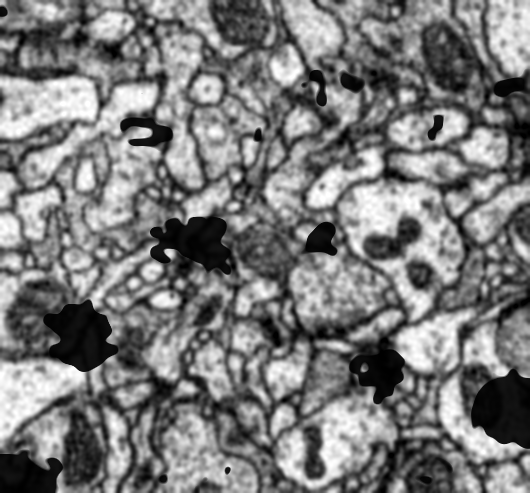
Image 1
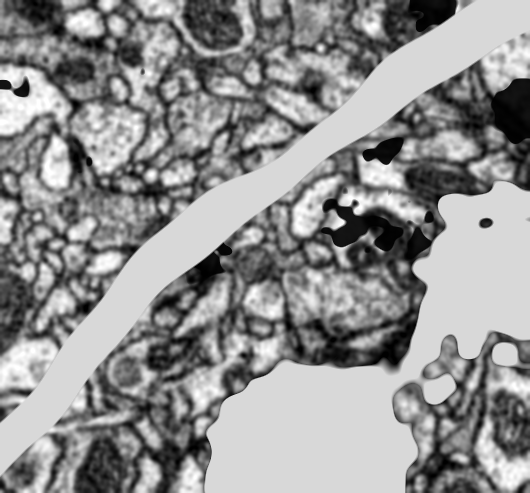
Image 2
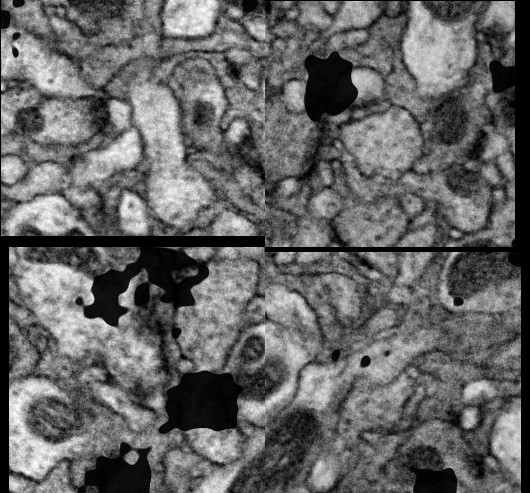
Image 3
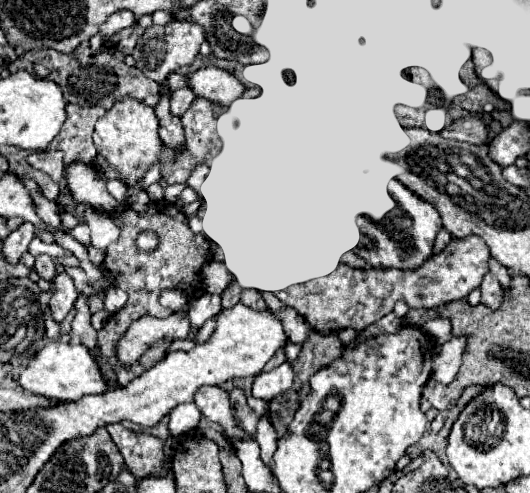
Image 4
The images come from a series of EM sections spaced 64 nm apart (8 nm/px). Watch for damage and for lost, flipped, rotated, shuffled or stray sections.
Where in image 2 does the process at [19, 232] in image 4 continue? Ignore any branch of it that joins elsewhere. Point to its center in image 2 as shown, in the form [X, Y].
[6, 212]

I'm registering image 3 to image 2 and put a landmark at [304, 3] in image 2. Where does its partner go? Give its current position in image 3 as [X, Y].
[465, 371]

